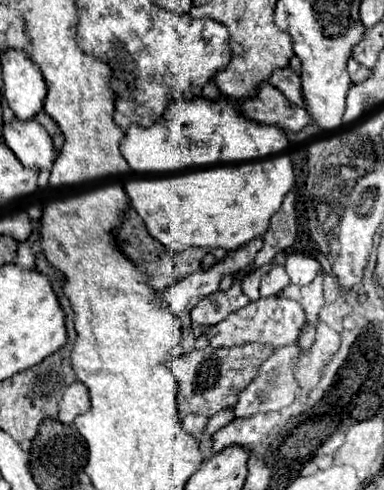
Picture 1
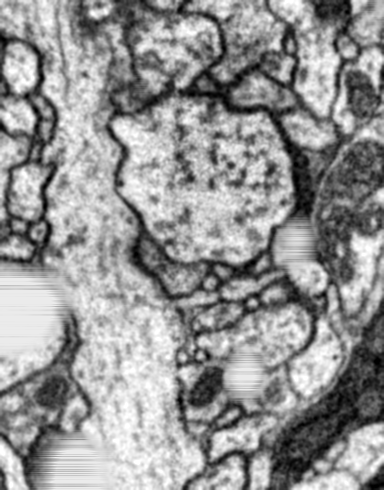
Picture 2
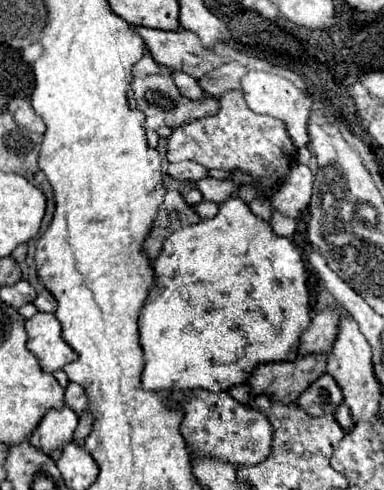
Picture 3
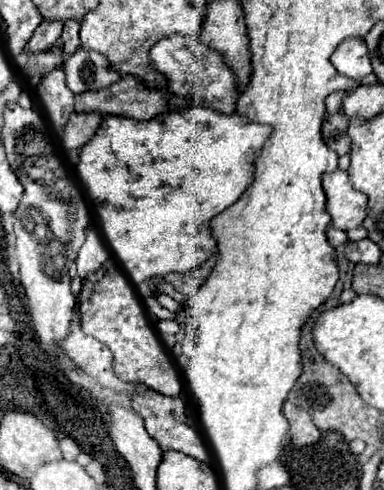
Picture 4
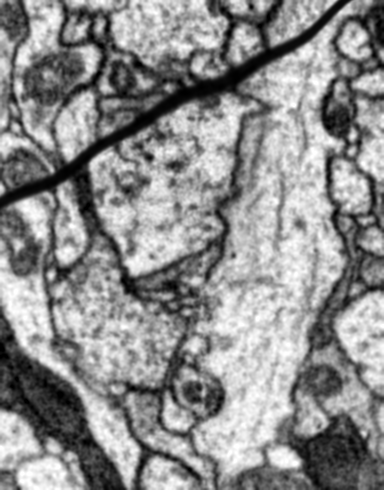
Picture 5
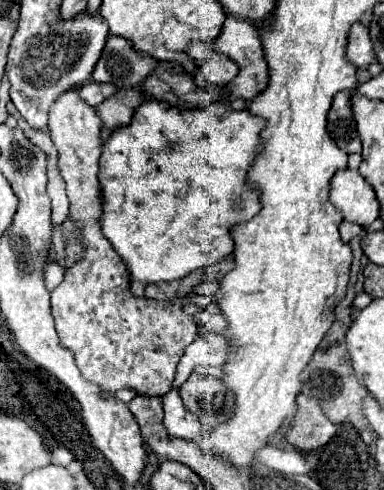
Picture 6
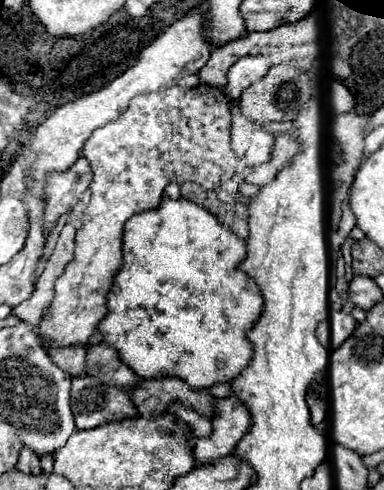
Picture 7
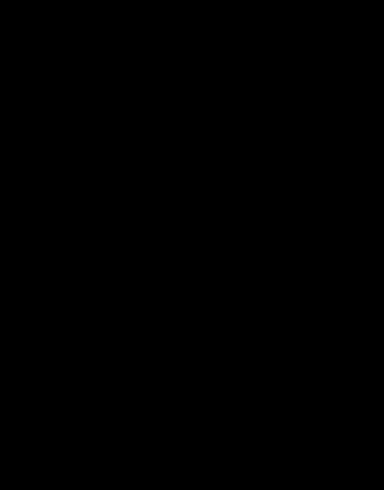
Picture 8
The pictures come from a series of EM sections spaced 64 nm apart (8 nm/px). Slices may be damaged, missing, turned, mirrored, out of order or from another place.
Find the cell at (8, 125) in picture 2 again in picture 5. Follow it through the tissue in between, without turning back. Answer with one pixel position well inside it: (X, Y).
(382, 82)

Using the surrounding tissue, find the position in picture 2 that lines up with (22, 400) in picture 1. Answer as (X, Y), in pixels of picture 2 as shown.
(26, 411)

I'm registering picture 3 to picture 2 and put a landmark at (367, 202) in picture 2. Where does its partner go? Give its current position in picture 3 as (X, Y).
(371, 238)

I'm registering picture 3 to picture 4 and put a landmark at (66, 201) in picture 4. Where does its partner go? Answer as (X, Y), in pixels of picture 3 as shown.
(339, 239)

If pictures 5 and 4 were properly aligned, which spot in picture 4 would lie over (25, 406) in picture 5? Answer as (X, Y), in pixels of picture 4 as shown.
(44, 411)

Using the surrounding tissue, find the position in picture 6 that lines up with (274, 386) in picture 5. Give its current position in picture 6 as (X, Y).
(279, 394)

